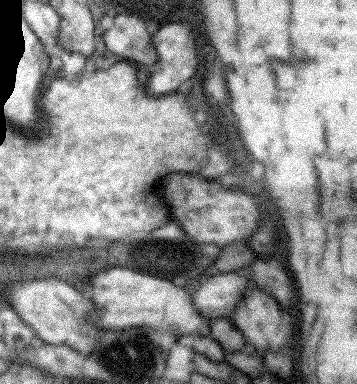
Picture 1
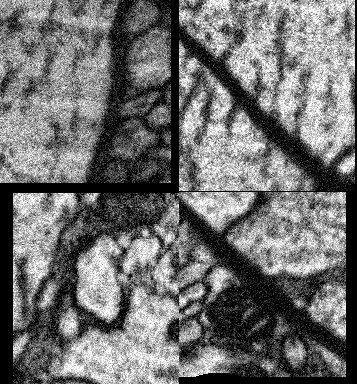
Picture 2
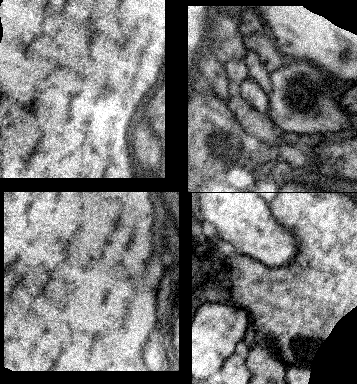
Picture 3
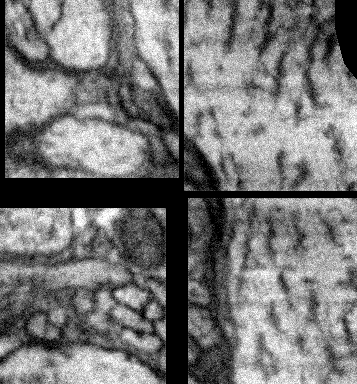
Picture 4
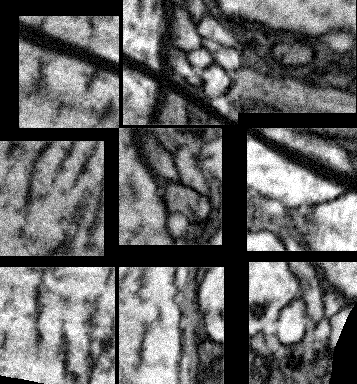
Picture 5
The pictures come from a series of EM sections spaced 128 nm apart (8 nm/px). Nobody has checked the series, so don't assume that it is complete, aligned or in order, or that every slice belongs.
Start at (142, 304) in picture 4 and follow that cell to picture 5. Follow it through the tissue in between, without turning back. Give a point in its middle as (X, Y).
(217, 83)

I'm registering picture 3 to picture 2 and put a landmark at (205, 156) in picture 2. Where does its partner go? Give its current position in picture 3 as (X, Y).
(4, 114)

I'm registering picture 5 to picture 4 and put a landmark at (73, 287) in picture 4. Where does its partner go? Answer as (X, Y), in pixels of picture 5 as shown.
(260, 79)

